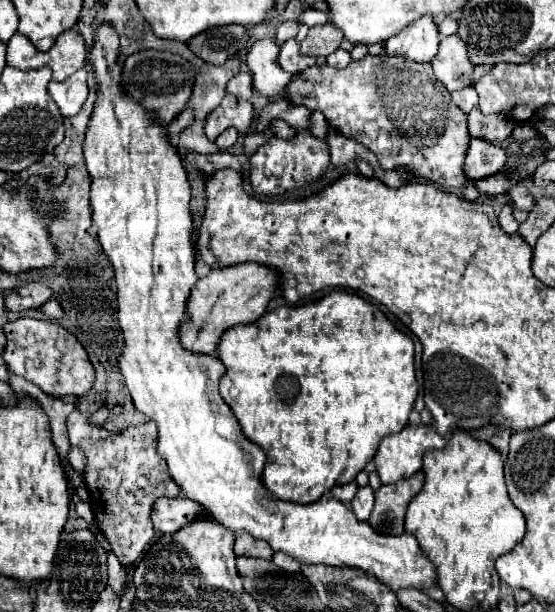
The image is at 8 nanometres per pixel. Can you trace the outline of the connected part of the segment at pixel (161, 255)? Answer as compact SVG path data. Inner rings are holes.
M110 28L98 32L98 40L90 52L90 62L96 72L98 100L86 130L84 156L86 166L92 176L90 200L94 204L94 224L98 228L98 242L106 252L116 278L118 296L118 322L124 334L124 348L118 356L118 368L126 380L134 406L150 420L158 424L158 454L166 460L168 470L176 484L182 488L184 496L200 502L212 516L222 520L232 532L246 530L254 538L266 540L272 550L290 554L292 558L306 564L350 564L364 572L370 572L382 580L388 588L416 588L426 590L436 586L436 568L422 556L418 542L410 534L402 536L382 536L354 516L352 508L334 500L332 496L322 496L312 504L284 502L272 496L262 484L262 470L266 464L266 452L250 442L230 406L218 394L218 382L226 374L224 364L210 354L188 352L180 344L178 330L182 324L190 322L186 302L198 276L194 272L194 248L190 240L192 216L190 216L190 184L182 158L166 138L166 128L154 120L152 112L140 108L130 98L118 94L118 36ZM102 88L112 88L114 94L104 94Z

